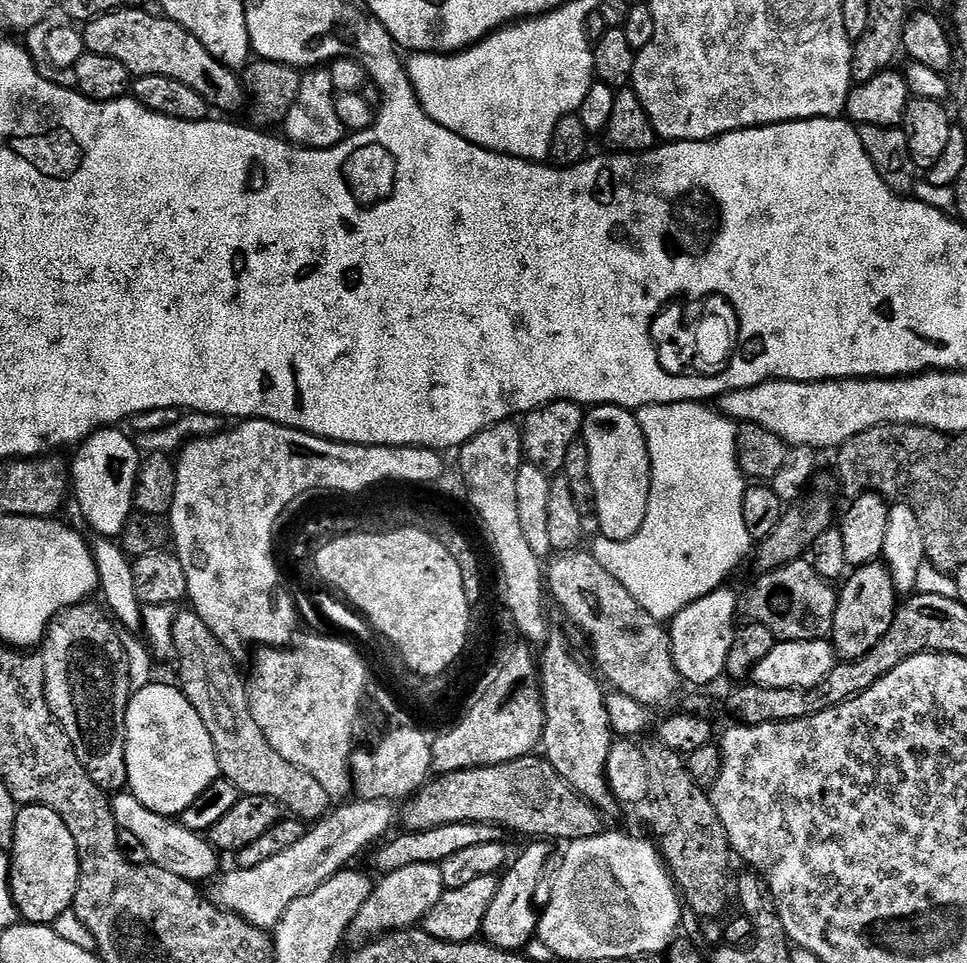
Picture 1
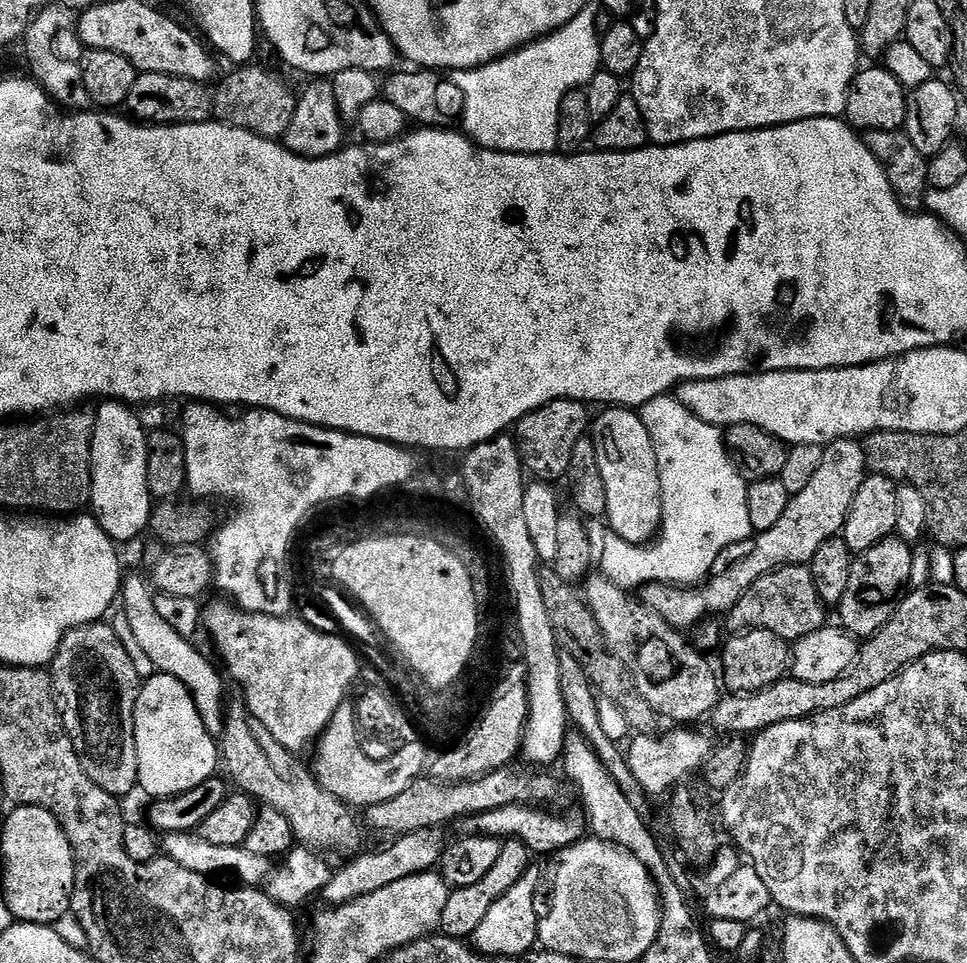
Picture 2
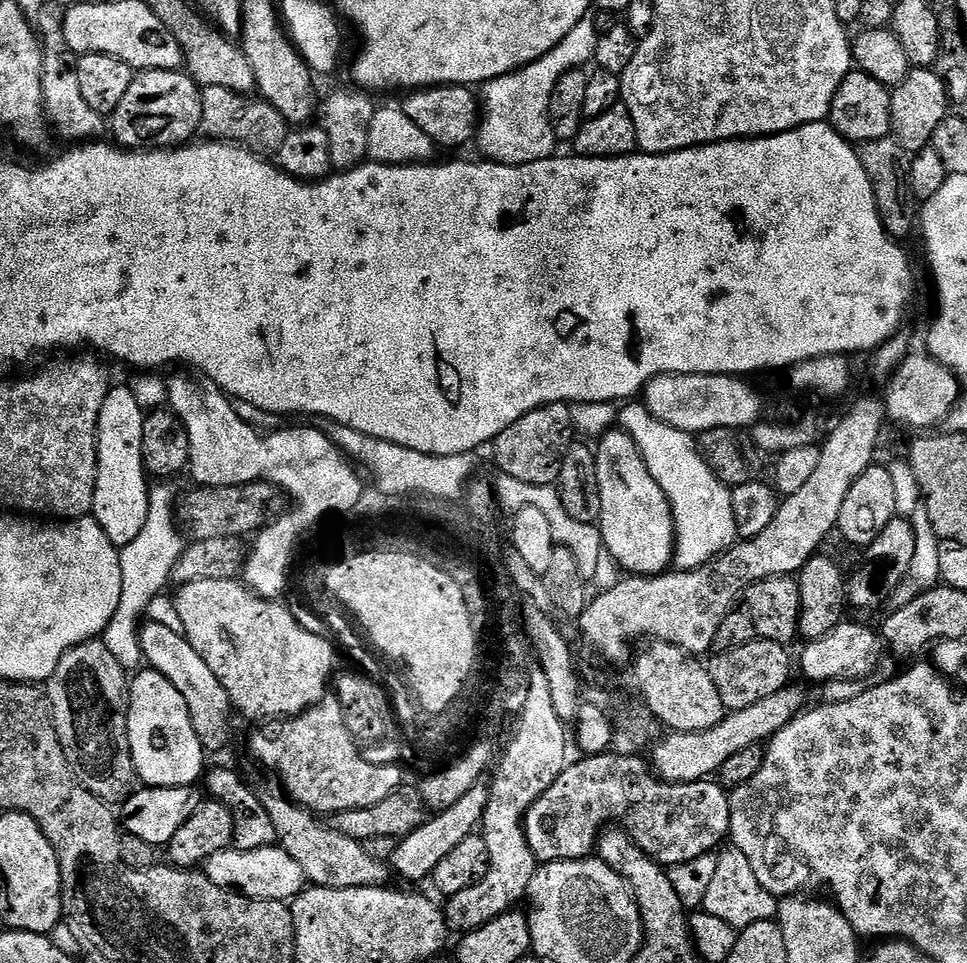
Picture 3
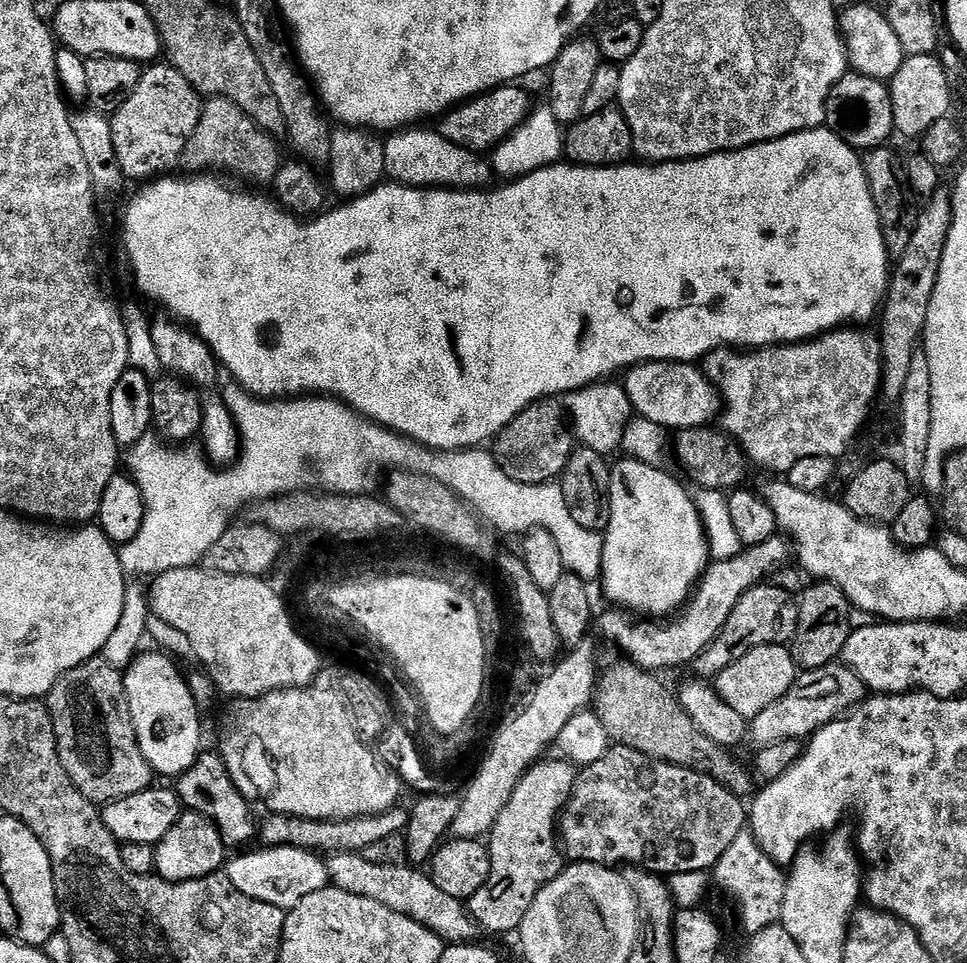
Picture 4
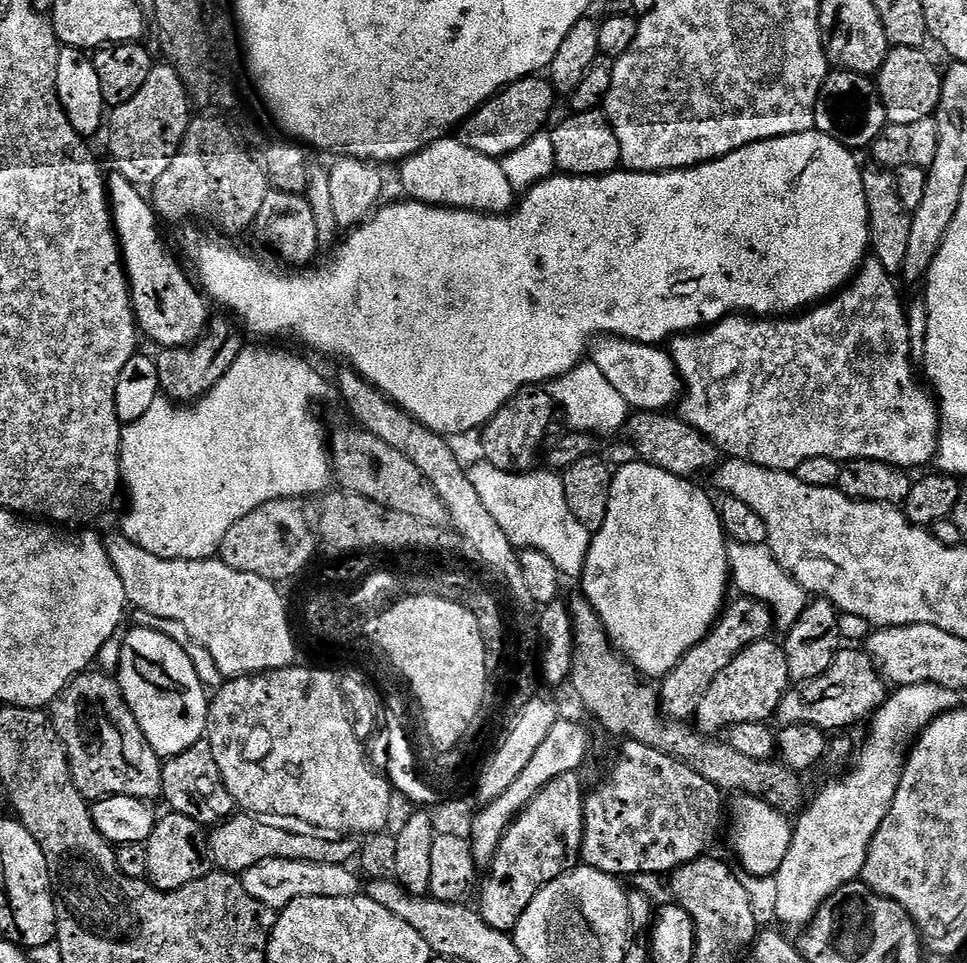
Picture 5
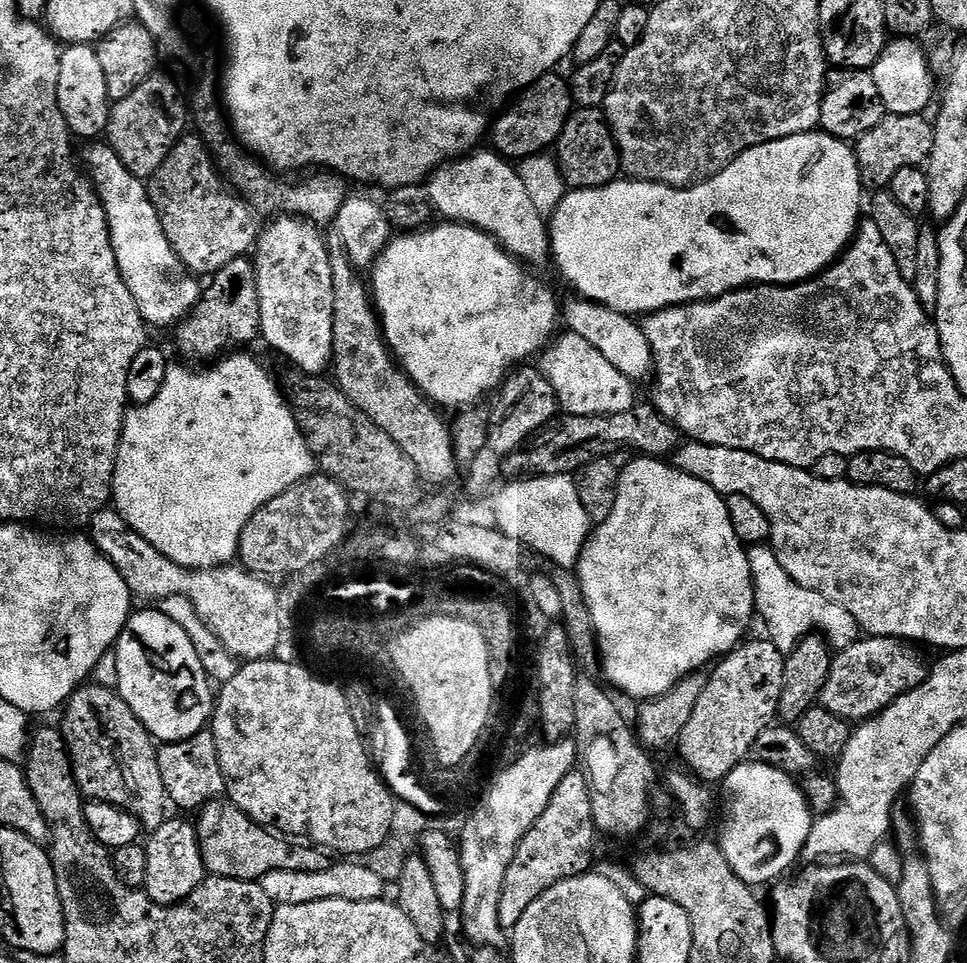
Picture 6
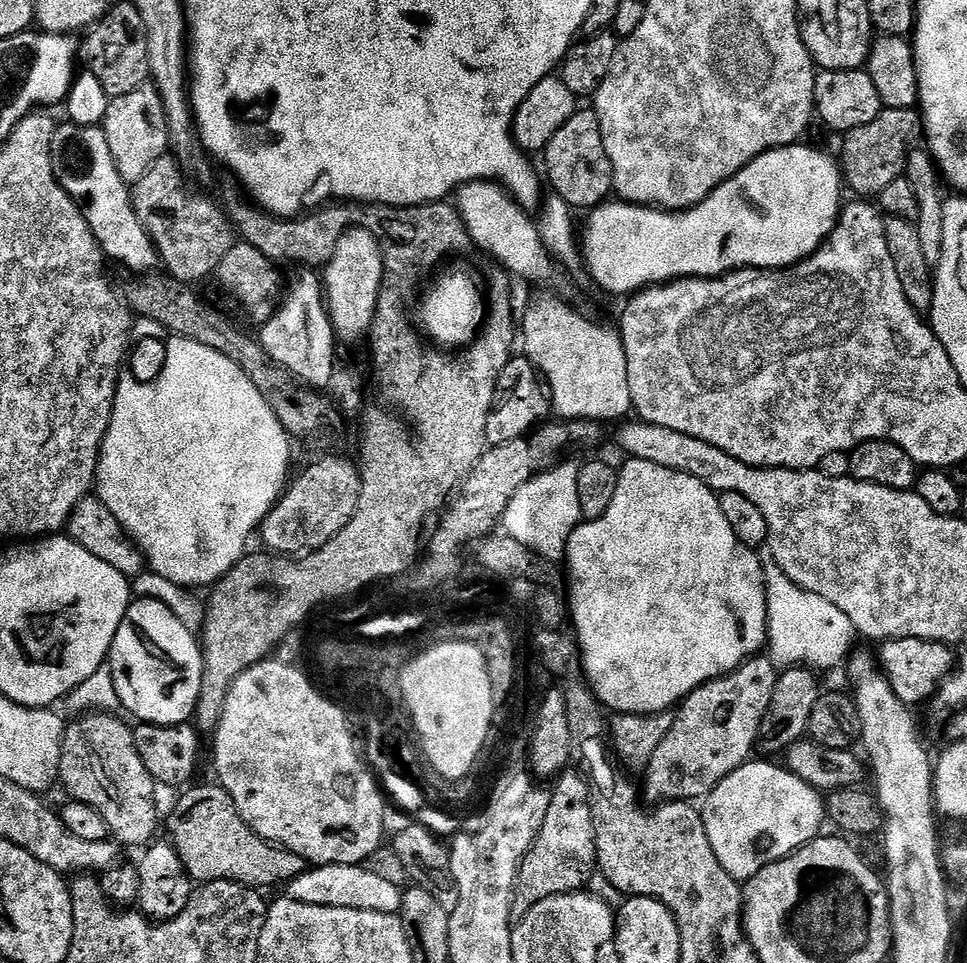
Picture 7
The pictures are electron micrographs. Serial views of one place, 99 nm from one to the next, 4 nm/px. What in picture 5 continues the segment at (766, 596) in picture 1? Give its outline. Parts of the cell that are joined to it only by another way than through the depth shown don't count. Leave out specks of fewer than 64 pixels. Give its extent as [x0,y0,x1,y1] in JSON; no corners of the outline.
[659,598,774,721]

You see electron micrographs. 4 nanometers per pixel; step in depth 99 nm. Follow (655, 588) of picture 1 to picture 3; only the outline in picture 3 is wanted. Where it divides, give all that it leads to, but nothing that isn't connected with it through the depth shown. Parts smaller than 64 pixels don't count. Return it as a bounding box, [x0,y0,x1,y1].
[618,402,737,570]

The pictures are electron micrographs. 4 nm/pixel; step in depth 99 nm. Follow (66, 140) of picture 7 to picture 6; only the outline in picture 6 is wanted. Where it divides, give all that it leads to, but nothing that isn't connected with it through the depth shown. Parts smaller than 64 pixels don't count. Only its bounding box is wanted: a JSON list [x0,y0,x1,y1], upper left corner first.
[82,142,201,329]

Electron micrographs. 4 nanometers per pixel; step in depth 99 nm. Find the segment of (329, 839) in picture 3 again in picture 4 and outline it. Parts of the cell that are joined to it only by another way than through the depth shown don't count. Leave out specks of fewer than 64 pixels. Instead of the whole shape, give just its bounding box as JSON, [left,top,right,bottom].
[326,852,478,944]

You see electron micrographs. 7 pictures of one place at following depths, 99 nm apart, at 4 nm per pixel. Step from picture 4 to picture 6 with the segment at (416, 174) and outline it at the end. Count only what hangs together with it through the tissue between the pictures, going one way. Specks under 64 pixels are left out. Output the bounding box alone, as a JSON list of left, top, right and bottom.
[425,150,550,265]

